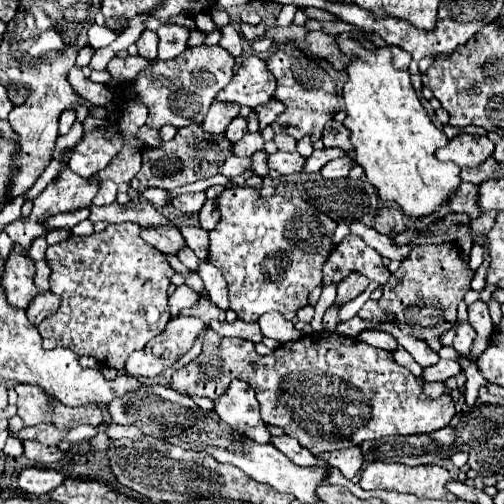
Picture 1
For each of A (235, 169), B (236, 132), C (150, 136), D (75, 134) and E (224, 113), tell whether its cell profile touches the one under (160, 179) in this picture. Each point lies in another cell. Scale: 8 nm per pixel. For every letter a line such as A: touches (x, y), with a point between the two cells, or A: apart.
A: touches (222, 162)
B: touches (228, 139)
C: touches (153, 146)
D: apart
E: touches (210, 133)

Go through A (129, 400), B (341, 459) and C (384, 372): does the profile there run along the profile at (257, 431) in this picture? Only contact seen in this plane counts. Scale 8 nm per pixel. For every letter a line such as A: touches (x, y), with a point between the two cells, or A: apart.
A: touches (238, 431)
B: apart
C: touches (254, 392)

